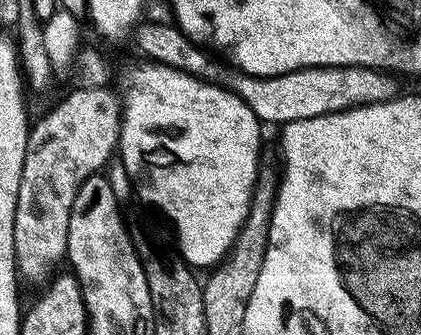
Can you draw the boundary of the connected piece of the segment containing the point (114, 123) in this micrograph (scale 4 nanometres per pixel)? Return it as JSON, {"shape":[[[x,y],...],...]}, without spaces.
{"shape":[[[84,87],[62,100],[40,124],[31,128],[26,149],[26,165],[22,173],[22,189],[16,210],[16,270],[21,280],[40,283],[56,266],[65,262],[68,253],[70,217],[78,189],[90,176],[99,175],[104,166],[118,155],[120,125],[124,122],[124,108],[119,94],[108,87]]]}

